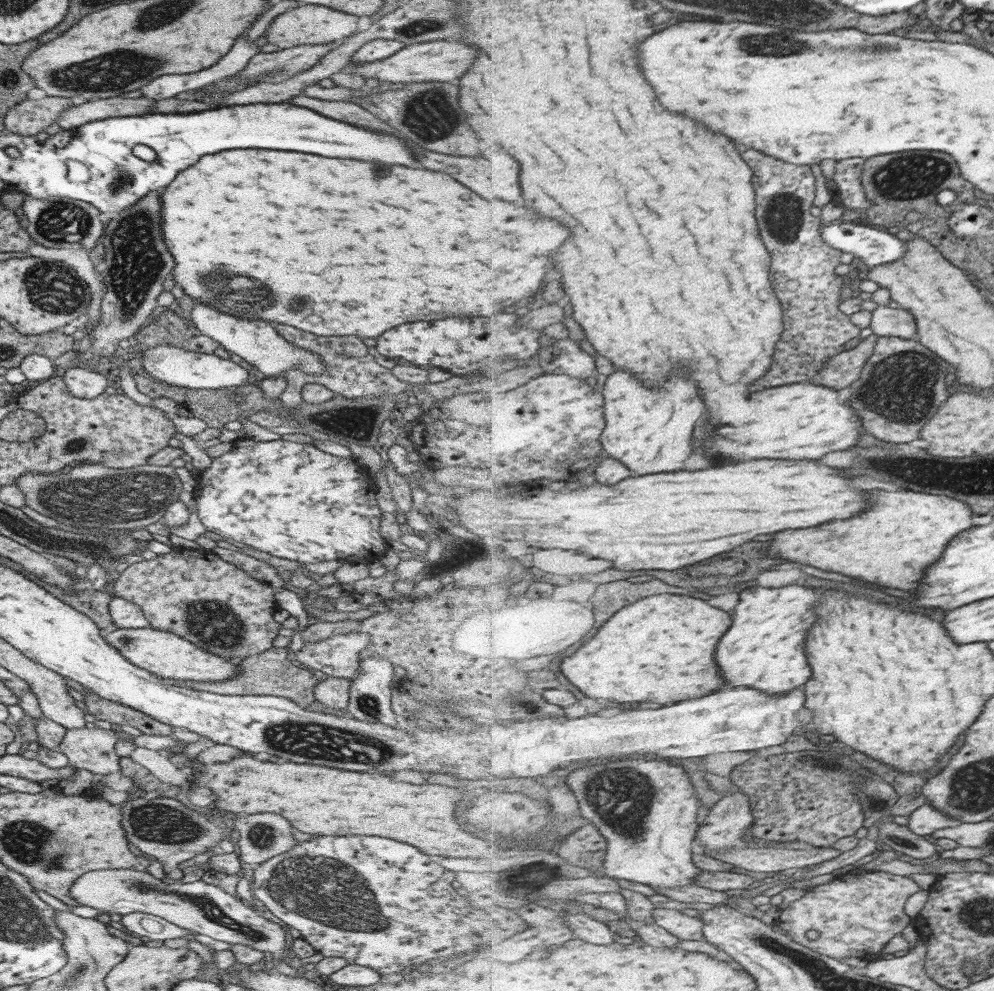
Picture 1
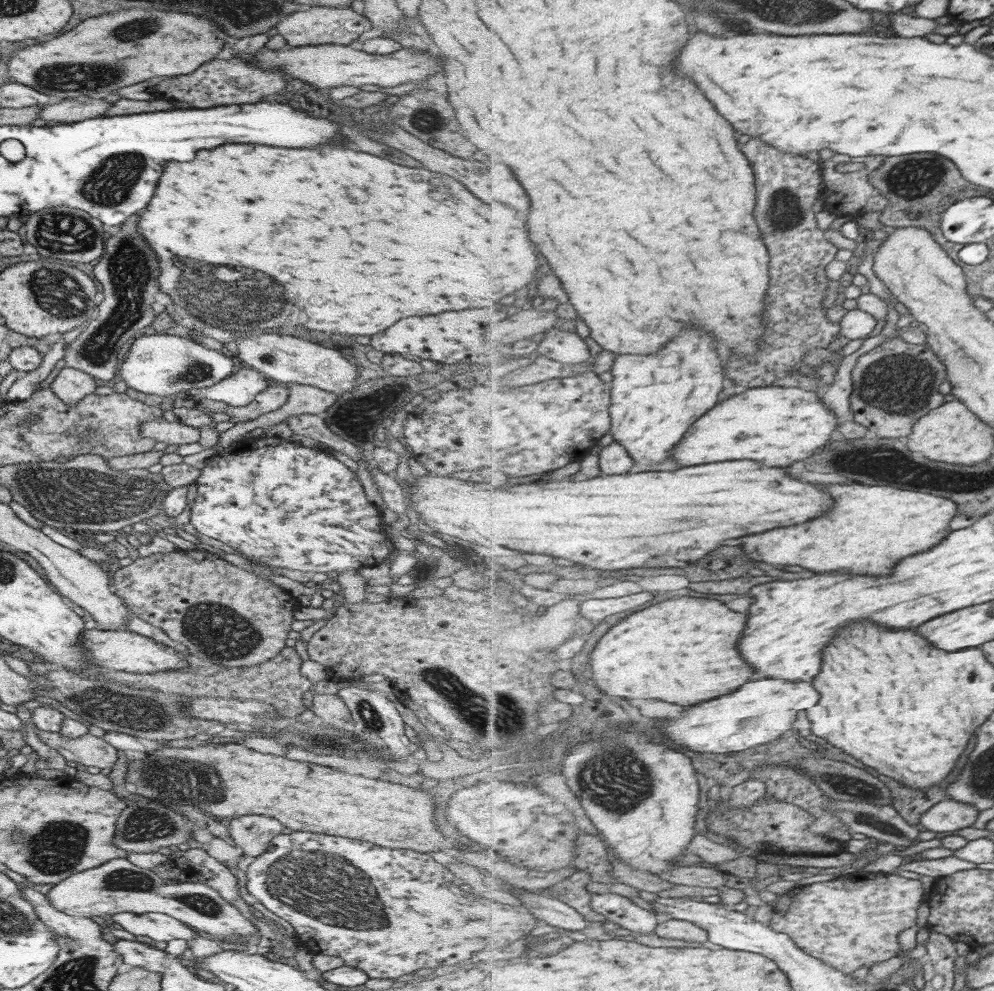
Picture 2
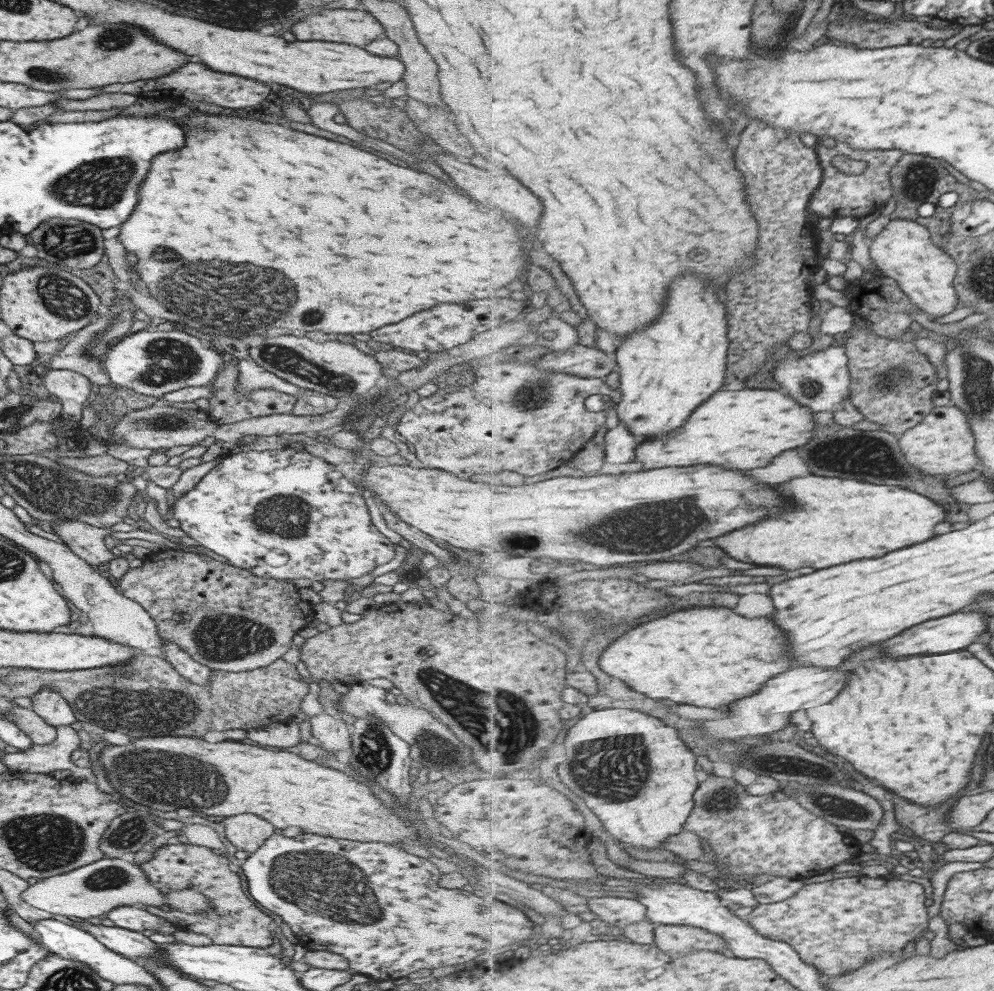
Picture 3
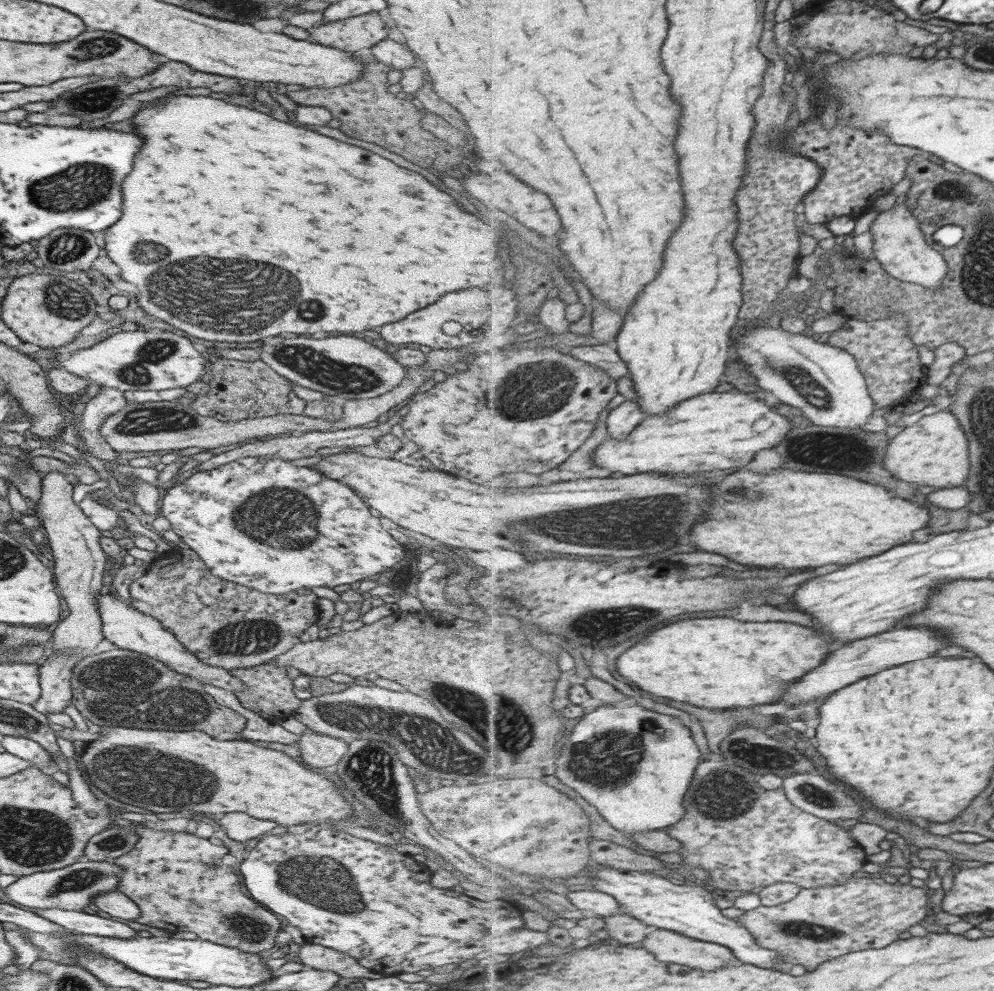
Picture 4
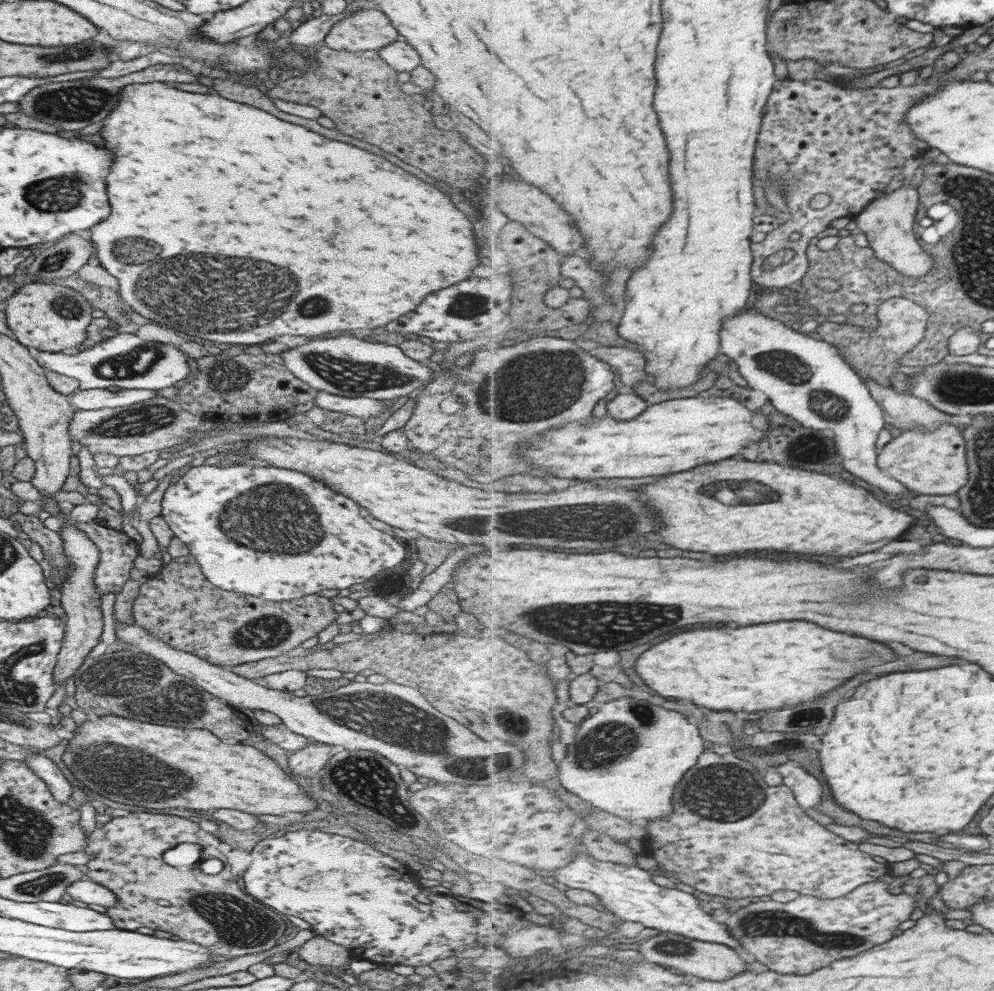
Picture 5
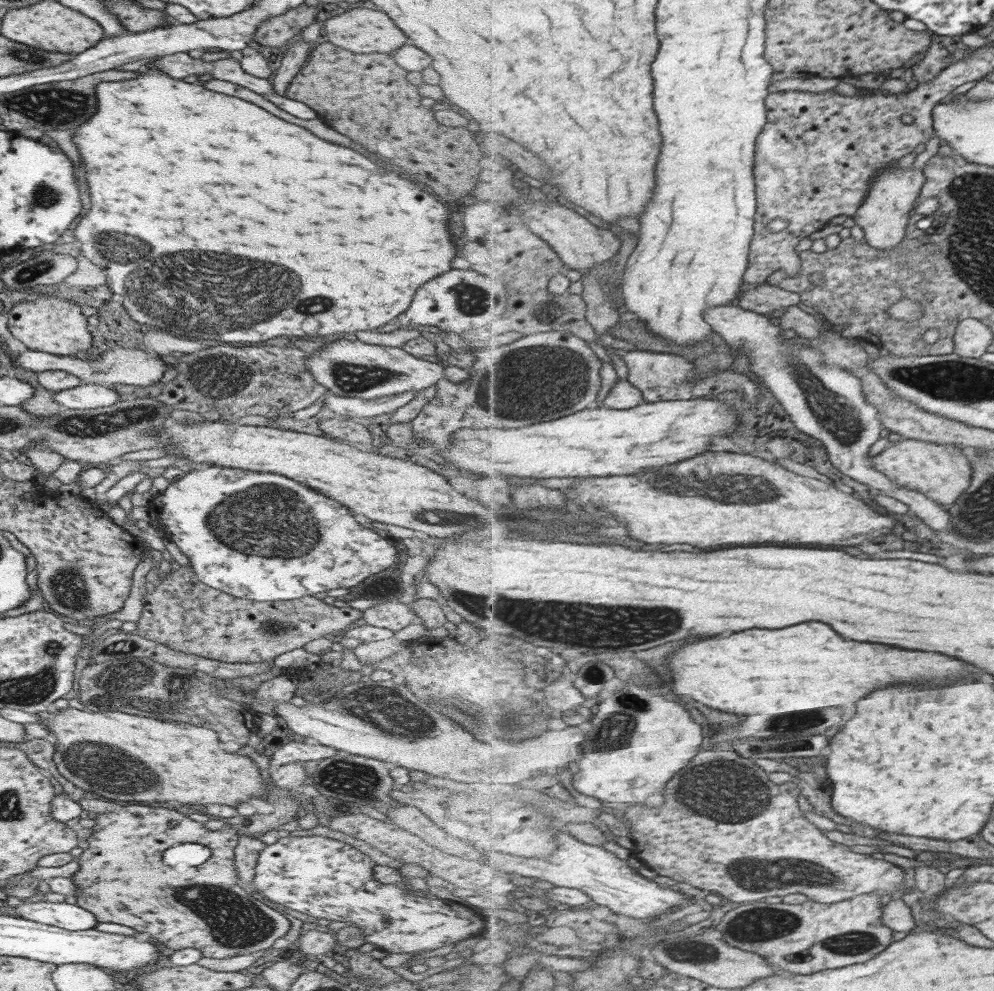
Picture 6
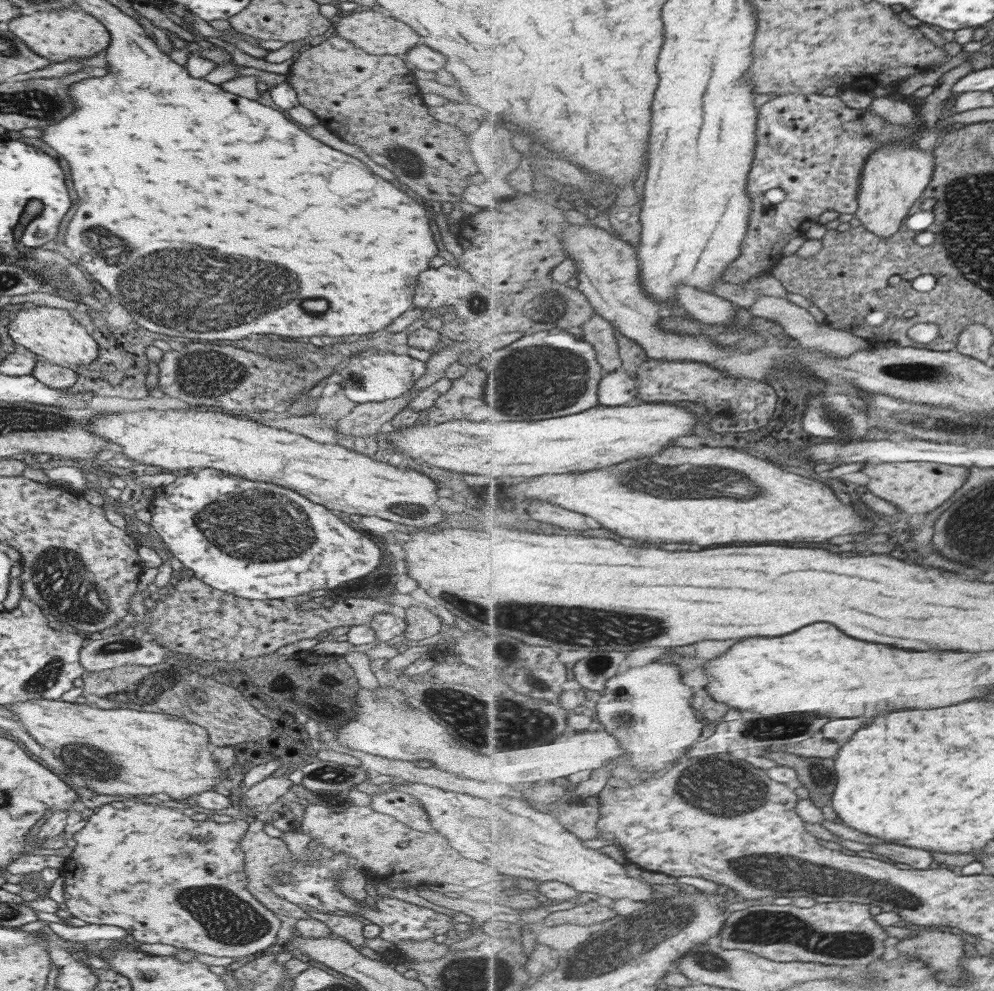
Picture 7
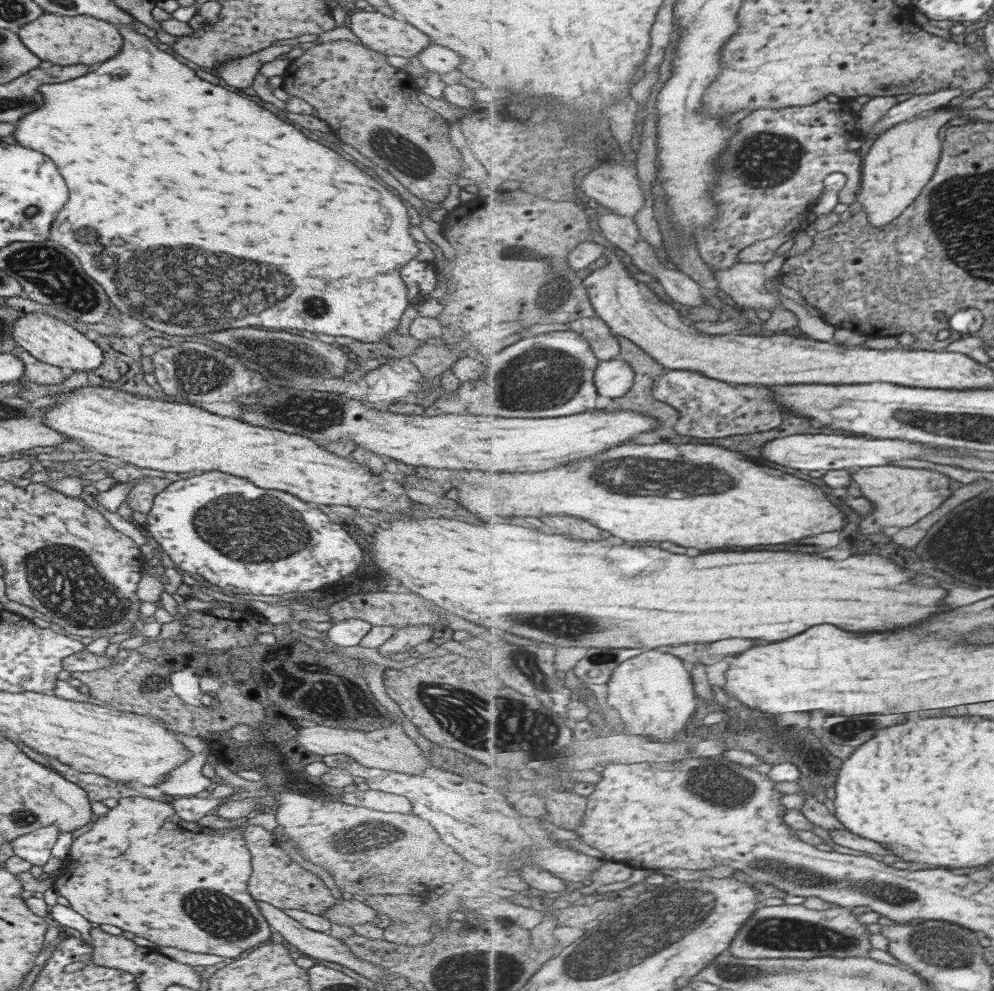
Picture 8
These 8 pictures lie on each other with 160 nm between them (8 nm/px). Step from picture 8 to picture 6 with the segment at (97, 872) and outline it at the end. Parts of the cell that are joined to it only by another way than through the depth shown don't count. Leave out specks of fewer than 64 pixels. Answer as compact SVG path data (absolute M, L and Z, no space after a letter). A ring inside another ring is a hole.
M138 804L123 805L117 812L95 815L92 819L95 826L91 828L91 834L84 838L85 850L78 856L77 862L79 870L70 880L77 888L75 905L90 912L97 923L128 926L173 951L195 948L207 958L229 958L270 949L273 942L284 937L289 930L289 922L285 920L285 916L268 907L254 893L247 893L237 885L234 848L238 836L232 827L227 826L228 829L222 832L213 831L203 818L187 818L183 814L177 814L175 810ZM183 842L201 844L209 848L210 855L199 866L179 869L181 874L175 874L173 867L162 865L162 852L163 848Z

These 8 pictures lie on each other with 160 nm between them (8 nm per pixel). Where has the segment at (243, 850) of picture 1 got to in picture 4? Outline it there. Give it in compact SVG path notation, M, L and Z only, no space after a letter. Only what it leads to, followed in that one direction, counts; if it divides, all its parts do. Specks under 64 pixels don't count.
M243 812L218 815L216 821L230 840L241 843L249 839L257 839L258 836L271 835L271 830L278 826L275 822L258 820Z

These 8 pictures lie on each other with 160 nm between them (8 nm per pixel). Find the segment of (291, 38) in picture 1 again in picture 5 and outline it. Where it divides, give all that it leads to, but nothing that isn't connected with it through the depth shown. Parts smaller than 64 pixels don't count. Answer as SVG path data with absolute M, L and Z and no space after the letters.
M376 7L350 12L331 25L321 44L338 51L376 52L400 40L387 18Z

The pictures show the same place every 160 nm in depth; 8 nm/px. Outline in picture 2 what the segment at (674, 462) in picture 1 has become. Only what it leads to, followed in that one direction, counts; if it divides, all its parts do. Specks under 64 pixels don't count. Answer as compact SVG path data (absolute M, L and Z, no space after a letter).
M687 328L681 336L671 340L667 348L655 354L619 354L612 368L611 435L627 446L635 462L647 458L651 462L665 462L671 450L683 440L693 422L707 414L723 392L723 364L717 350L717 340L705 328Z

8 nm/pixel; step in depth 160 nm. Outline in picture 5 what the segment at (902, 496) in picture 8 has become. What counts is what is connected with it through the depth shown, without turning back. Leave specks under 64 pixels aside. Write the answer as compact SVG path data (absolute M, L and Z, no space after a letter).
M944 424L937 430L913 428L893 438L878 455L878 467L917 494L958 494L970 482L967 441L962 429Z

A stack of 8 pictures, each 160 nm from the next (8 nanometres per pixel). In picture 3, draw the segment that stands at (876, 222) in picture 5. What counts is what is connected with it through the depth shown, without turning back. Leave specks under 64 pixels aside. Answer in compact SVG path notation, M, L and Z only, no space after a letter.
M891 220L869 246L871 260L880 272L893 278L910 302L931 317L942 317L959 308L955 288L958 266L955 260L935 246L929 228L914 220Z

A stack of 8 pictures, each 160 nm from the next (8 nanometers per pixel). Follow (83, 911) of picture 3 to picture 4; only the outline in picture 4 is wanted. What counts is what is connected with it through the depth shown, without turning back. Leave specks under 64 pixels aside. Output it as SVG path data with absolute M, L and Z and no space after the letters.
M81 860L65 868L19 876L13 884L2 888L2 892L9 900L26 909L60 908L68 911L82 911L97 893L116 890L119 874L121 869L110 862Z

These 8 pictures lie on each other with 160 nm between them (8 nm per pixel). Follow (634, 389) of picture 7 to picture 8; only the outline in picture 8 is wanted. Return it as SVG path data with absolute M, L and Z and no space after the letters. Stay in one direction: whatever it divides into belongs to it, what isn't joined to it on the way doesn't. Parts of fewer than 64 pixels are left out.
M625 360L601 361L596 368L595 383L599 395L619 398L635 386L635 371Z

